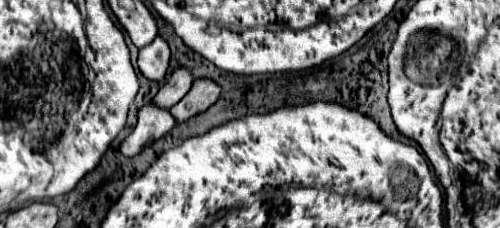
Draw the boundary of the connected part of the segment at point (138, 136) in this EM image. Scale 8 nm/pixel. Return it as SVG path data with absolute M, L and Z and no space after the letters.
M150 103L144 105L138 111L138 123L136 123L136 127L122 141L120 153L124 157L138 155L142 149L146 149L148 145L152 145L160 137L164 137L174 125L176 125L176 121L174 121L174 117L166 109L154 107Z

